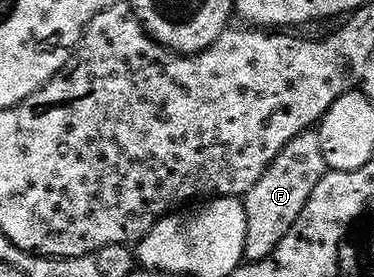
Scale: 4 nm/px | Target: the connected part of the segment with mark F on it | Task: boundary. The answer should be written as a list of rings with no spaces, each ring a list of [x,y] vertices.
[[[316,131],[301,133],[267,167],[267,171],[255,187],[246,193],[243,200],[247,215],[247,239],[245,240],[244,260],[262,261],[267,259],[283,243],[287,231],[303,215],[303,207],[307,207],[307,199],[311,199],[311,191],[319,187],[327,170],[323,159],[323,147],[319,147],[319,135]]]

